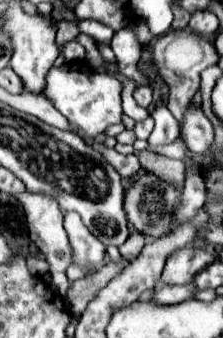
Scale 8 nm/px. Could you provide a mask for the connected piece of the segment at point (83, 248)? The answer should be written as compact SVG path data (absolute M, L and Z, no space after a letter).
M66 213L64 229L70 237L70 245L72 245L72 251L74 251L76 265L102 263L106 247L84 227L78 213Z

